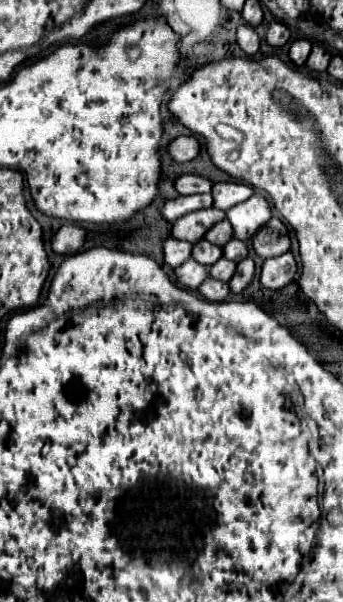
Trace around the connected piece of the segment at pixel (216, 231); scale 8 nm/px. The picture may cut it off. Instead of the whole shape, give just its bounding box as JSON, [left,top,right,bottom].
[204,219,232,247]

